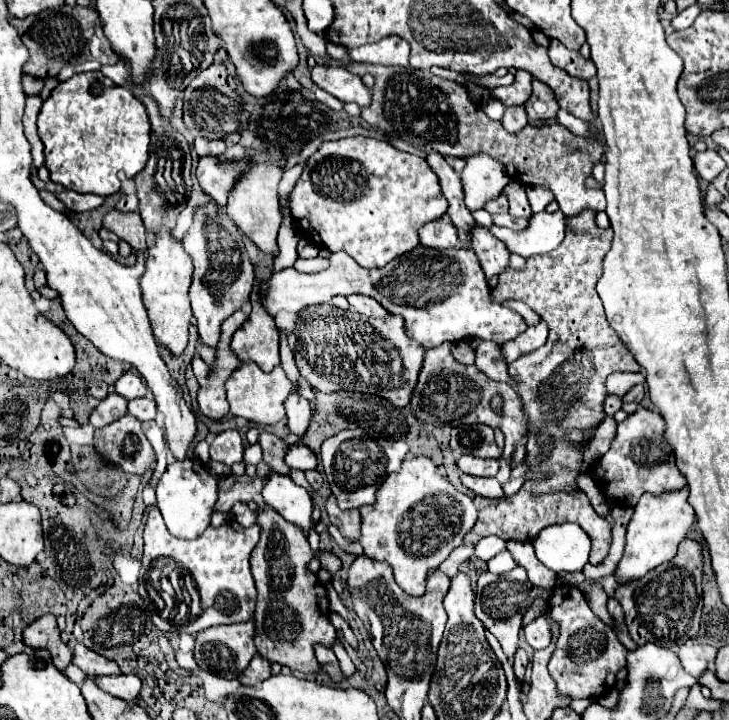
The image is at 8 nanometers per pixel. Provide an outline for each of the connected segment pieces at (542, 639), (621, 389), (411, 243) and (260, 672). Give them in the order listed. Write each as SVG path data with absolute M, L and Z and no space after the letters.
M543 617L533 619L529 625L525 625L525 639L533 649L545 649L551 643L549 623Z
M611 373L607 377L607 393L615 393L619 397L623 397L627 393L627 389L631 389L637 383L643 383L645 375L639 373Z
M361 135L321 143L319 151L309 157L301 179L291 191L291 213L299 231L319 247L349 253L361 267L385 267L395 257L409 253L419 245L417 231L425 223L439 219L445 211L447 199L441 195L437 175L423 157Z
M259 655L251 659L249 667L237 677L237 681L241 685L247 685L247 687L253 687L253 685L259 685L261 681L265 681L267 677L271 677L271 663L267 659L261 659Z

